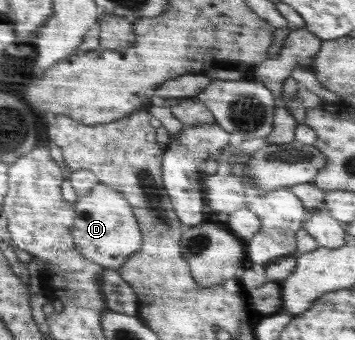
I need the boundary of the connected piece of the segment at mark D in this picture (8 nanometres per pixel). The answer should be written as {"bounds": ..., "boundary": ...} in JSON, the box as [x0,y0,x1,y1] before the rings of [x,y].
{"bounds":[73,183,143,270],"boundary":[[[99,183],[91,189],[89,195],[77,199],[74,209],[77,216],[74,221],[73,239],[78,250],[89,258],[89,261],[117,270],[132,253],[139,251],[140,245],[143,244],[143,231],[132,204],[121,192]]]}

